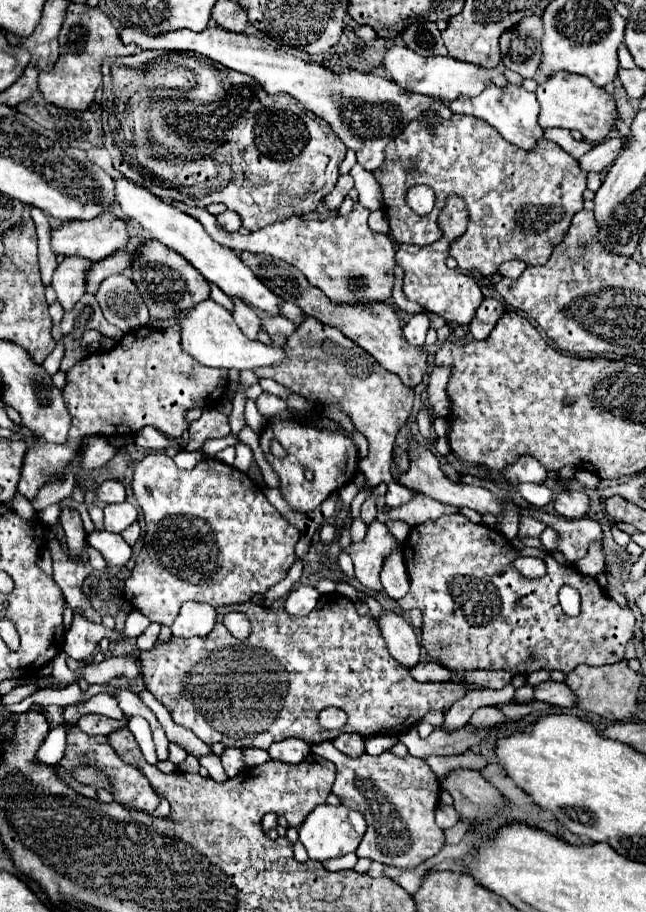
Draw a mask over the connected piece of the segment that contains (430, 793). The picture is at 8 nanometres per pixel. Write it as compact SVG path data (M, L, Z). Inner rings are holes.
M332 742L314 744L312 752L336 764L332 794L336 794L344 806L364 814L368 822L364 840L356 850L360 858L370 858L398 868L416 868L424 860L438 854L446 844L444 832L434 822L440 782L422 758L398 758L390 752L380 756L362 754L358 758L350 758L336 750Z

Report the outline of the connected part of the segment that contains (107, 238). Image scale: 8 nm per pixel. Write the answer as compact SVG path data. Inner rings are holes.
M108 212L86 222L64 222L60 228L52 230L52 250L56 254L84 256L92 262L100 262L102 258L108 258L110 254L114 254L114 250L120 250L122 246L126 246L126 238L130 238L126 222L116 218L112 212Z

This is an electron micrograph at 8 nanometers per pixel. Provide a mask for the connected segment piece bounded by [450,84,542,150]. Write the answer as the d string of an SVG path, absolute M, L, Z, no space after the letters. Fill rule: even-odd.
M506 84L504 88L486 86L486 90L480 96L456 98L454 102L450 102L450 110L454 114L472 114L476 118L486 120L502 134L502 138L506 138L508 142L512 142L524 150L530 150L542 138L542 128L536 122L538 100L532 92L526 92L522 86L514 86L514 84Z

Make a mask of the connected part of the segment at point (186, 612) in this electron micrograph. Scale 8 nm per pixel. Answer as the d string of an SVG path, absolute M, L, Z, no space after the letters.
M184 602L180 614L171 626L174 636L206 636L214 628L218 614L216 608L202 602Z

